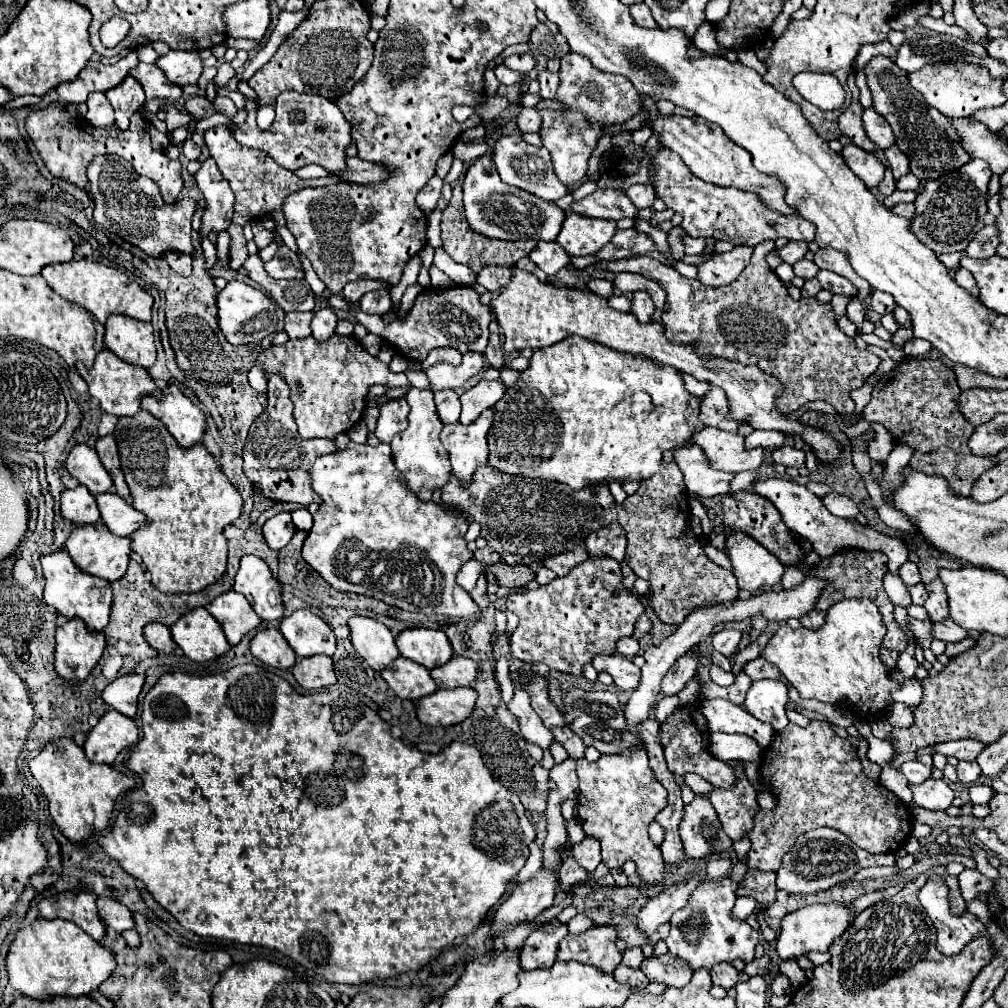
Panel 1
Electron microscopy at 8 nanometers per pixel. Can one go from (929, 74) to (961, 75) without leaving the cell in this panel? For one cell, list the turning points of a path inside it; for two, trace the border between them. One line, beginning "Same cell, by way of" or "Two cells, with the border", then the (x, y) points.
Same cell, by way of (946, 90)

